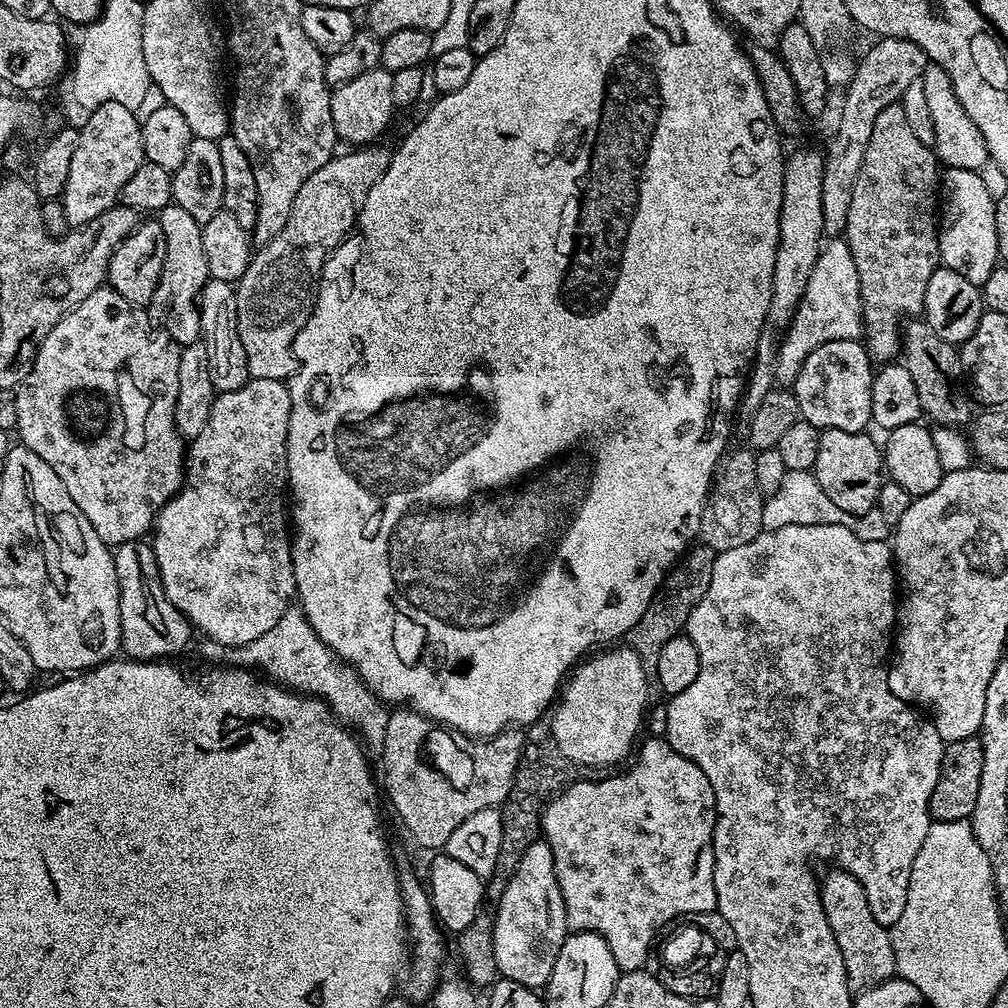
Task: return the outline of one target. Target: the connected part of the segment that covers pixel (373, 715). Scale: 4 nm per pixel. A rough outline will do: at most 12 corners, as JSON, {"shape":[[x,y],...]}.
{"shape":[[289,608],[233,665],[360,730],[379,761],[389,705]]}

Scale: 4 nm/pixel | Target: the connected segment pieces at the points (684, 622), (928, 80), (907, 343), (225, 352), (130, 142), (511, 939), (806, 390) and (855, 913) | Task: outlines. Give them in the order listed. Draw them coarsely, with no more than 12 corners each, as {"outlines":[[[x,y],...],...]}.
{"outlines":[[[689,547],[664,575],[627,647],[656,669],[710,587],[717,555]],[[930,62],[920,81],[934,121],[937,161],[979,172],[986,138]],[[923,318],[902,328],[902,363],[920,411],[936,426],[964,426],[974,411],[957,345]],[[209,279],[200,331],[217,393],[250,375],[236,321],[236,289]],[[101,99],[79,125],[62,203],[72,228],[115,208],[142,166],[141,121]],[[543,838],[495,910],[499,975],[543,989],[570,934]],[[860,340],[802,362],[800,419],[821,430],[872,424],[874,361]],[[832,870],[818,887],[849,985],[893,979],[892,934],[862,882]]]}

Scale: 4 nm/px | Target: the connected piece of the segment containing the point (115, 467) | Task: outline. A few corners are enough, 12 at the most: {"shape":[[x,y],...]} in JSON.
{"shape":[[110,286],[46,334],[19,443],[109,546],[184,485],[181,345]]}

